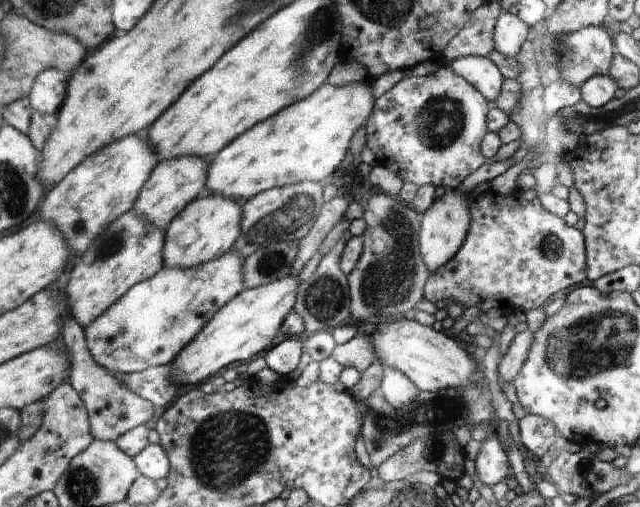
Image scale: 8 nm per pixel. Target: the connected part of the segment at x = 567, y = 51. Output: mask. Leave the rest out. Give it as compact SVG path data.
M581 28L565 38L559 50L562 80L583 85L591 77L611 72L613 42L603 28Z

